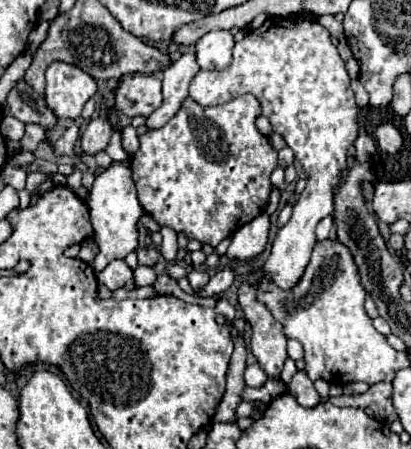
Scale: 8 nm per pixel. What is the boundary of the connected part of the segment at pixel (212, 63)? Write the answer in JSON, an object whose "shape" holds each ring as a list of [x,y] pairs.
{"shape":[[[214,30],[196,42],[196,60],[202,70],[224,70],[232,62],[234,36],[228,30]]]}

